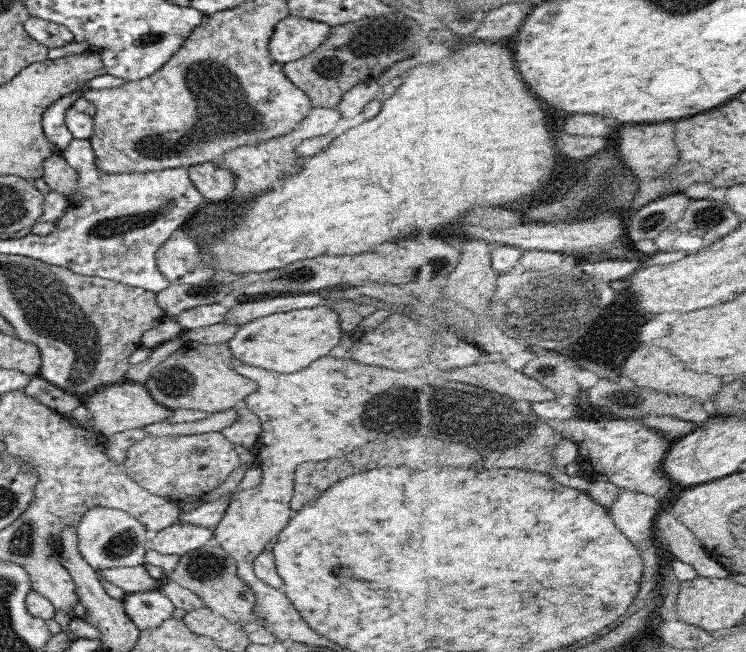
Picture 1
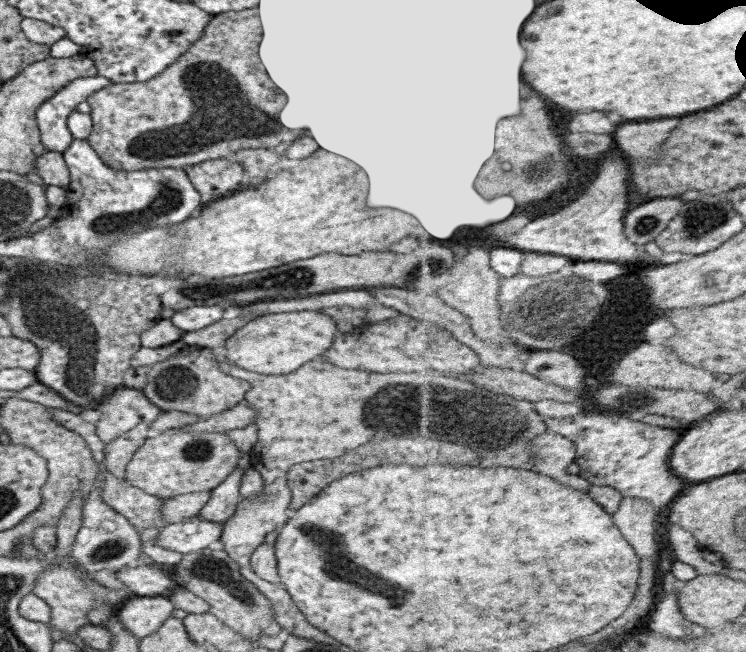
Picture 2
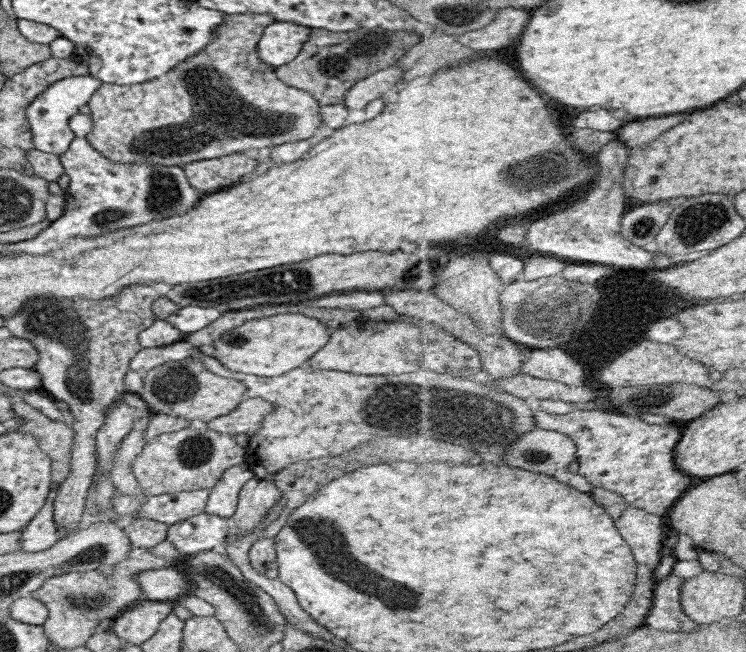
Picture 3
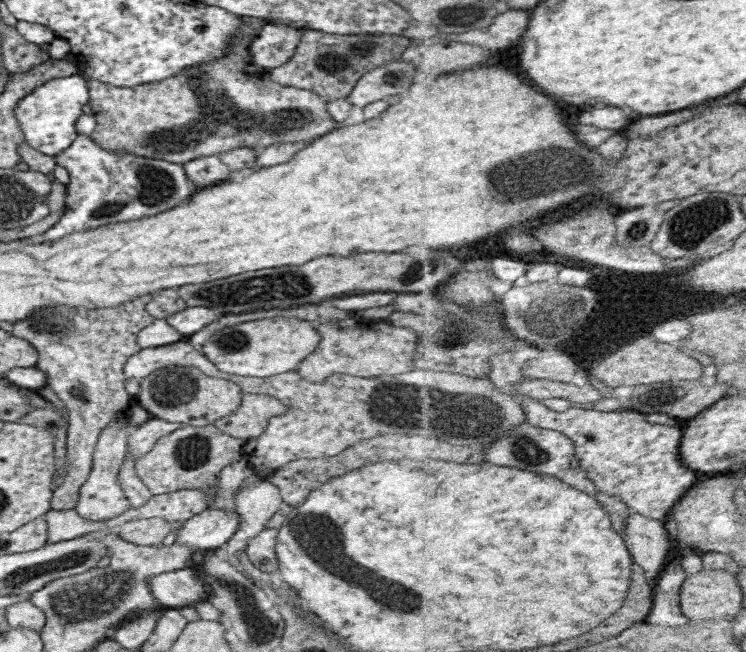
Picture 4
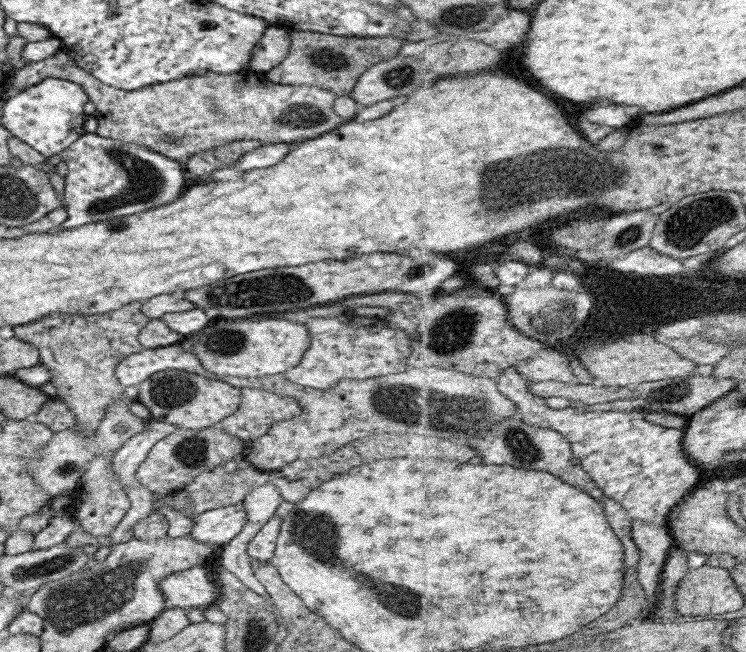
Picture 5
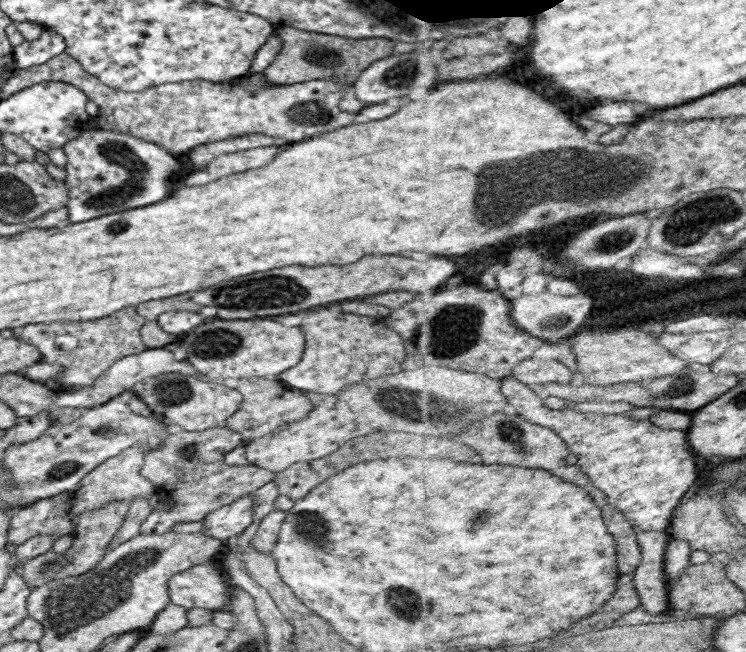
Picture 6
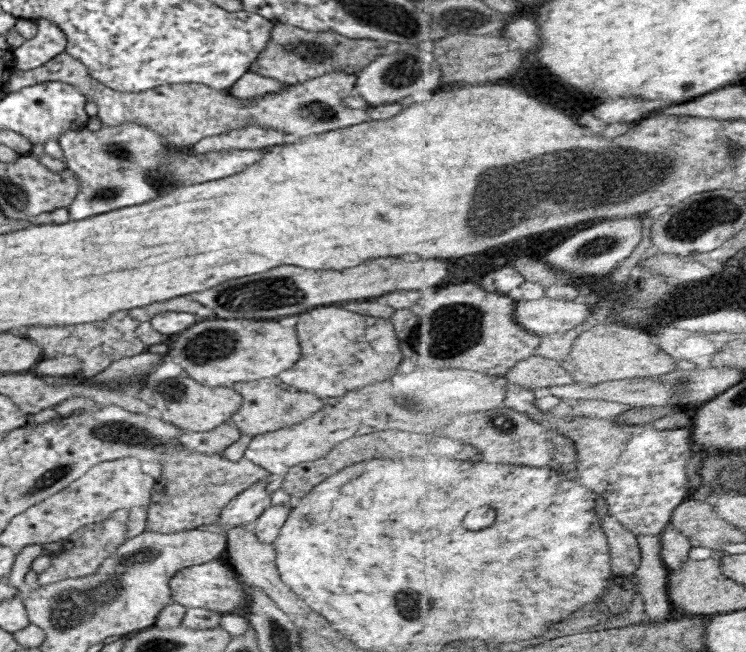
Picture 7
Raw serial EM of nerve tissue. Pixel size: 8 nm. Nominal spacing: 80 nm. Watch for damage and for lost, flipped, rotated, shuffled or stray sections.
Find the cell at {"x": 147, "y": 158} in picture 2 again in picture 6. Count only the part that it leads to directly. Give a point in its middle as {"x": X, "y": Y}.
{"x": 176, "y": 116}

